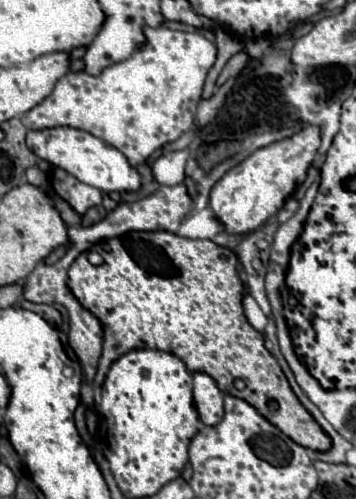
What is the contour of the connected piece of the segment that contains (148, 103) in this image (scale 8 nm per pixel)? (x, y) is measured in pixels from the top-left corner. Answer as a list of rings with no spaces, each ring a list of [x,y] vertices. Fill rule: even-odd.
[[[144,26],[142,30],[146,42],[128,60],[106,68],[98,76],[68,72],[42,104],[24,114],[22,124],[28,130],[56,126],[84,130],[118,148],[134,166],[146,162],[164,144],[178,140],[194,124],[202,86],[218,50],[200,32],[174,32],[162,26]]]

